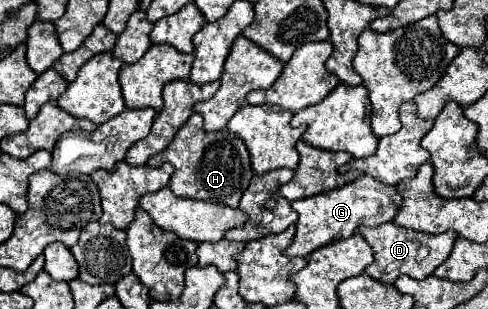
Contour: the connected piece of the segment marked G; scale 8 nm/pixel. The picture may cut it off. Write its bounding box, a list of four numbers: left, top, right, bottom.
[285,177,401,257]

